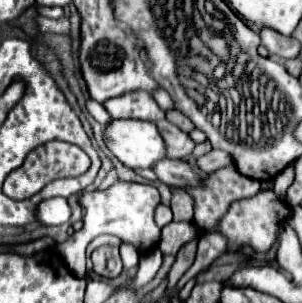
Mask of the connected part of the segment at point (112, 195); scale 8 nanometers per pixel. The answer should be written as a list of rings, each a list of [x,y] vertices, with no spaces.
[[[117,180],[103,192],[85,192],[81,196],[84,210],[83,228],[74,232],[71,237],[58,246],[59,253],[70,272],[81,278],[87,272],[86,249],[96,236],[113,234],[123,242],[133,244],[139,252],[149,250],[153,244],[161,240],[161,228],[155,224],[155,208],[159,206],[159,190],[151,184],[123,182]]]

